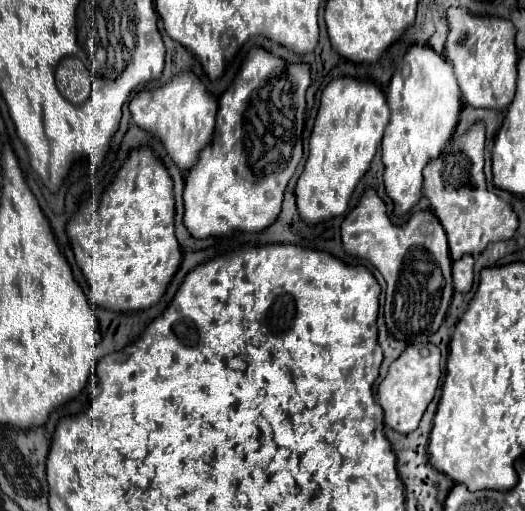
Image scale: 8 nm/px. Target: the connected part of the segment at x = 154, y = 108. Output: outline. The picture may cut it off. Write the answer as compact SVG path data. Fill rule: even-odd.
M185 70L173 76L159 90L135 94L135 98L129 104L129 110L133 122L139 128L149 130L157 138L161 138L175 164L181 170L189 170L189 166L195 164L195 156L211 138L213 120L217 114L217 98L211 92L207 92L203 82L191 70Z

